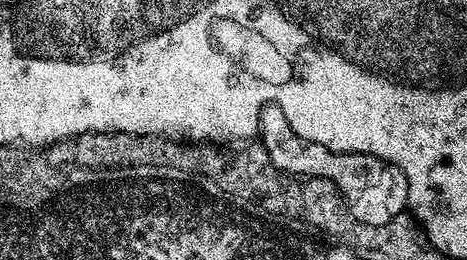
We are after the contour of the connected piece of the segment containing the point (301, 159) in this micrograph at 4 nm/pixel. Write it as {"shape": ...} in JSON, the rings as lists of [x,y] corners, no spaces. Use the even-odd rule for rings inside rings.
{"shape":[[[265,106],[261,110],[259,144],[271,156],[271,164],[284,174],[303,178],[326,178],[337,185],[350,203],[366,202],[373,206],[373,214],[361,214],[359,221],[368,226],[386,226],[406,213],[409,205],[409,177],[395,164],[370,154],[335,152],[318,142],[300,138],[293,131],[293,123],[283,106]]]}

